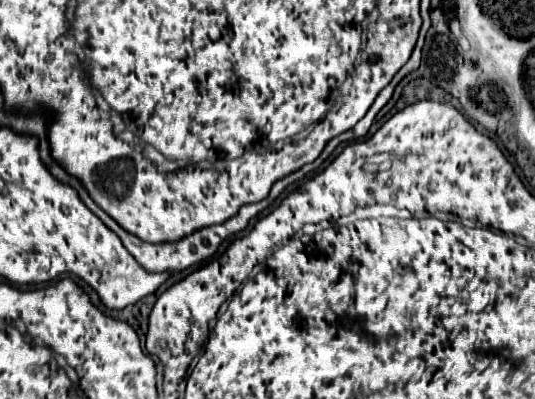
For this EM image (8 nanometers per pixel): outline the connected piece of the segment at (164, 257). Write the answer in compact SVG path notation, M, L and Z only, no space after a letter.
M40 158L42 160L42 164L48 168L48 172L58 180L58 182L62 182L62 184L68 184L68 186L72 186L76 192L78 192L78 196L80 196L80 200L88 206L88 210L94 214L94 216L98 216L114 234L118 234L118 238L122 240L122 244L124 244L124 248L136 258L136 262L144 268L144 270L148 270L148 272L168 272L168 274L174 274L174 272L180 272L180 270L186 270L186 268L190 268L192 264L198 264L198 262L202 262L202 260L206 260L206 258L210 258L210 256L214 256L216 254L216 250L220 248L220 244L228 238L228 236L232 236L232 234L238 234L238 232L242 232L246 226L248 226L248 222L250 222L250 218L254 218L256 214L260 214L266 206L268 206L268 200L262 200L262 202L258 202L258 204L246 204L246 206L242 206L242 210L240 210L240 214L236 214L234 218L230 218L230 220L226 220L224 224L218 224L218 226L210 226L210 228L206 228L206 230L198 230L198 232L194 232L194 234L190 234L190 236L186 236L186 238L182 238L182 240L178 240L178 242L166 242L166 244L146 244L146 242L142 242L140 238L136 238L136 236L132 236L132 234L128 234L126 230L122 230L120 226L118 226L118 222L114 222L104 210L100 210L96 204L94 204L94 200L88 196L88 192L80 186L80 182L76 180L76 178L72 178L70 174L66 174L64 170L60 170L58 168L58 164L52 164L52 168L46 164L46 160L44 158Z

